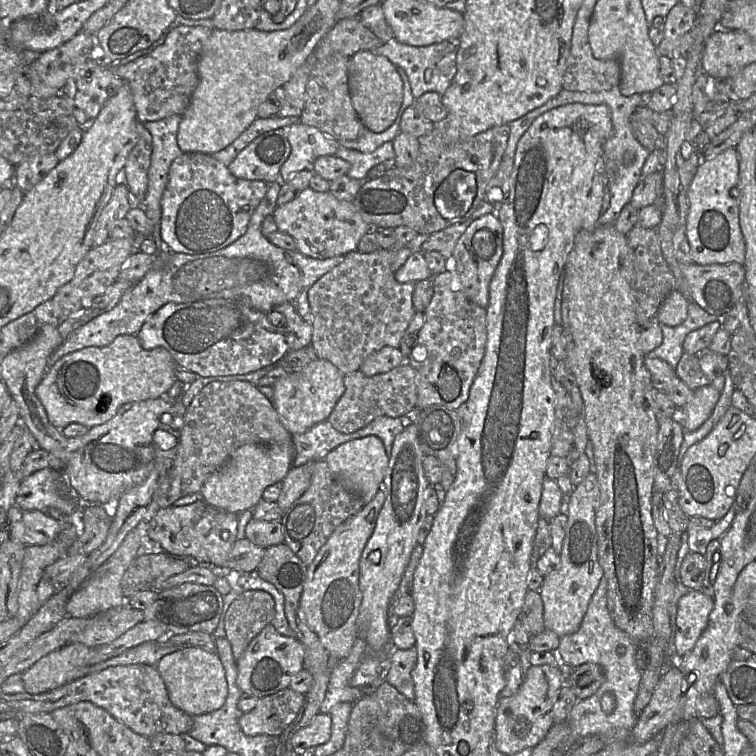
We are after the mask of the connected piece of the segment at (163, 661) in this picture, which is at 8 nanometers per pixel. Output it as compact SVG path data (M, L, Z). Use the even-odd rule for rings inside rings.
M183 648L162 657L155 666L162 678L170 702L190 716L203 715L221 708L228 695L224 666L216 652L201 648Z

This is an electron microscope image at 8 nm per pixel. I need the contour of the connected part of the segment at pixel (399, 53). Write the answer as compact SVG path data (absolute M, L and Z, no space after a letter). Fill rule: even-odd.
M391 39L371 51L379 56L387 57L395 66L399 66L406 73L412 94L418 99L426 92L436 92L443 95L451 85L456 74L456 51L452 44L459 46L459 39L442 41L429 46L411 46Z

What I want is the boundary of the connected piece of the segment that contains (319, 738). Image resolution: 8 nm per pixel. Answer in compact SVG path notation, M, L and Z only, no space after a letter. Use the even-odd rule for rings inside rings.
M318 713L310 724L298 730L291 738L294 751L302 752L311 747L325 744L331 737L332 719L329 713Z

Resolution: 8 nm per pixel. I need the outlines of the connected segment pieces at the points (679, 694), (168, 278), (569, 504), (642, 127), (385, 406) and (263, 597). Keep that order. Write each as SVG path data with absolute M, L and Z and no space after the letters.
M669 666L657 683L650 701L639 713L630 740L644 743L659 735L668 725L681 720L712 718L719 713L719 705L713 693L699 693L687 680L687 676L677 666Z
M281 181L268 184L267 192L254 210L245 234L225 248L214 252L202 254L170 252L169 261L166 266L162 269L151 268L139 282L132 285L113 309L95 317L74 330L48 358L47 369L50 369L57 360L71 352L85 347L107 346L119 335L137 335L148 317L169 302L184 304L214 298L236 299L266 315L269 312L277 311L285 316L285 327L293 333L292 350L299 350L310 345L313 318L308 301L308 291L323 275L340 264L344 256L335 256L327 259L311 258L303 255L298 250L291 251L277 247L262 234L261 226L263 220L268 215L273 215L274 209L278 206L277 199L281 184Z
M595 473L588 476L574 488L566 498L564 512L568 520L566 534L560 552L560 567L544 577L538 592L543 602L545 629L559 637L578 631L587 611L592 595L604 576L598 561L598 543L595 509L599 498L599 482Z
M638 106L630 117L633 135L650 152L655 148L664 149L663 136L654 127L654 122L657 118L658 112L648 106Z
M406 362L386 373L371 377L359 370L351 372L344 375L344 386L344 393L327 419L341 433L353 433L379 416L404 416L416 407L417 372Z
M262 590L245 591L231 603L224 616L224 628L236 661L252 639L272 623L275 613L273 597Z

